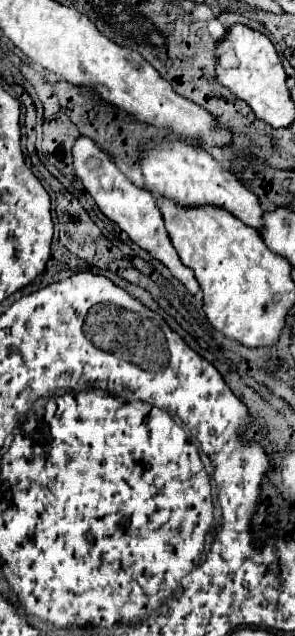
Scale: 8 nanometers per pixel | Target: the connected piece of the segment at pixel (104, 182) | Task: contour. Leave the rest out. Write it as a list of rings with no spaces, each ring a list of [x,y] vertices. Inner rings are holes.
[[[79,137],[77,139],[77,143],[73,147],[73,163],[75,163],[77,177],[83,181],[85,191],[89,191],[89,195],[95,199],[101,213],[107,219],[111,219],[121,231],[125,231],[135,245],[139,245],[141,249],[151,253],[157,261],[161,261],[173,273],[173,277],[177,281],[181,281],[191,295],[195,295],[199,291],[199,283],[197,283],[195,275],[191,273],[191,269],[181,263],[175,247],[171,245],[169,235],[163,227],[163,217],[161,217],[161,211],[155,203],[155,197],[147,189],[135,187],[117,169],[117,165],[109,161],[109,155],[105,155],[89,137]]]

